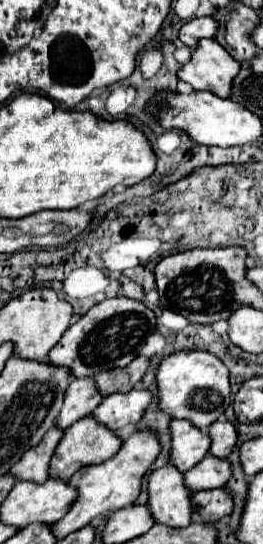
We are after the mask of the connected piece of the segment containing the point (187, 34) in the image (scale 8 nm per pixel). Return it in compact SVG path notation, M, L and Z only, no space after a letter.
M211 16L205 18L191 18L187 22L183 22L181 30L179 30L179 40L189 46L195 48L199 38L213 38L213 34L217 32L217 22Z

